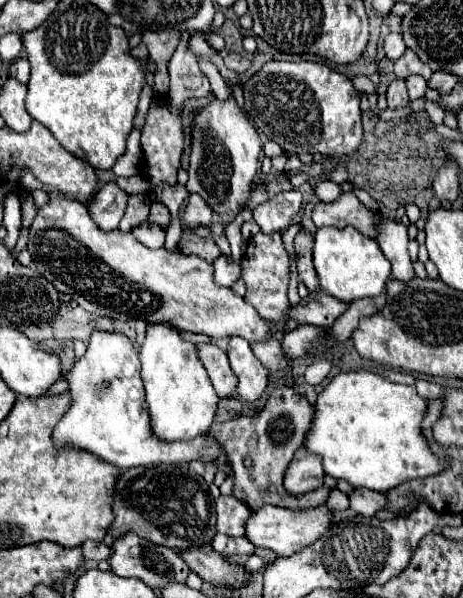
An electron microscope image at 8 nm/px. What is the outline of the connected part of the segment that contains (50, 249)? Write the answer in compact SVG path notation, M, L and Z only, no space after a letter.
M53 195L49 205L39 209L39 215L31 223L29 229L29 243L27 249L33 255L33 263L41 275L45 275L67 299L77 301L83 309L105 315L119 321L131 321L131 319L143 319L143 321L155 321L163 323L169 321L181 331L191 333L203 333L211 339L221 337L233 337L241 335L249 343L261 343L271 337L271 325L257 315L257 311L233 289L221 287L213 281L213 265L203 261L197 255L185 255L185 253L169 253L165 249L149 249L137 239L133 239L131 233L115 231L101 231L95 227L93 219L89 219L87 207L79 201L67 199L63 195Z

